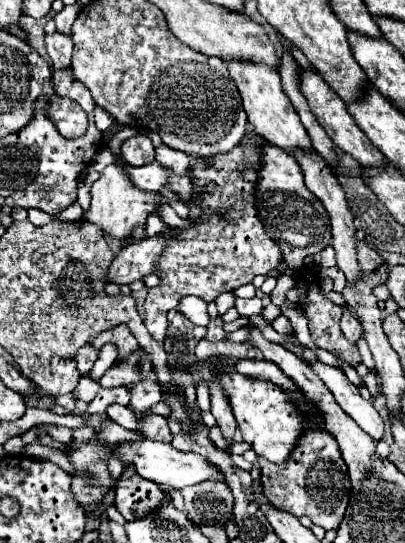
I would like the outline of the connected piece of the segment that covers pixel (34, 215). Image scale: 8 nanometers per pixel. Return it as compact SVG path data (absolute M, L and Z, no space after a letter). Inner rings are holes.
M28 209L28 219L34 223L34 225L44 225L44 223L50 223L50 221L58 221L56 217L48 215L48 213L42 213L40 209Z

